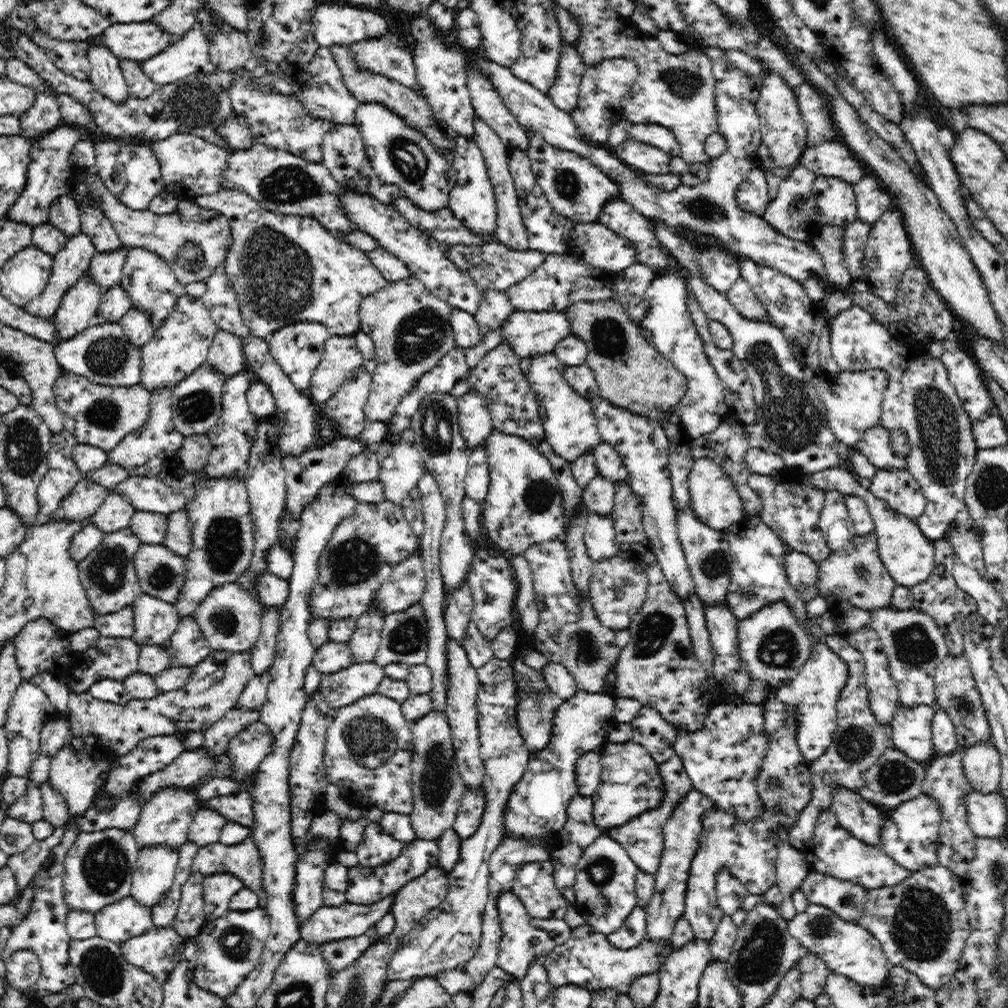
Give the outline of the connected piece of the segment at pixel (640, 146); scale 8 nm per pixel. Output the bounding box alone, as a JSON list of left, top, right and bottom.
[614,139,672,175]

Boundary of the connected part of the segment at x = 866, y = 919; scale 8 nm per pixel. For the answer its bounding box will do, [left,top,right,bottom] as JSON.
[859,864,972,989]

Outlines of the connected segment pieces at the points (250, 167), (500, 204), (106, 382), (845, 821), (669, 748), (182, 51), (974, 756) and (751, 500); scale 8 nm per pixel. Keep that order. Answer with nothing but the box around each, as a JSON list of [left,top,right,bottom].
[[222,143,358,239],[472,112,529,251],[52,321,141,386],[830,787,886,848],[608,707,676,764],[141,22,218,86],[963,742,1001,794],[690,418,763,518]]

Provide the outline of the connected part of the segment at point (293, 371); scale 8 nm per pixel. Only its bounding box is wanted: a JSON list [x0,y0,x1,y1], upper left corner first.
[263,322,332,392]

